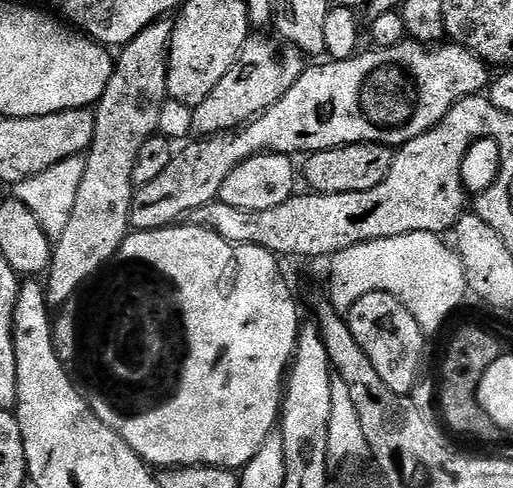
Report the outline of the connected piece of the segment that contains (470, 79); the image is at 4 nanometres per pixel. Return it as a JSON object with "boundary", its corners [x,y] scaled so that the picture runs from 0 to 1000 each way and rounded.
{"boundary":[[[789,78],[780,90],[756,98],[725,96],[721,105],[702,105],[676,123],[645,123],[635,127],[637,131],[618,133],[616,139],[593,137],[589,152],[559,184],[513,230],[489,240],[472,258],[359,293],[357,311],[343,309],[329,336],[314,348],[314,357],[306,357],[306,365],[277,371],[257,391],[253,465],[263,471],[324,467],[343,457],[345,447],[363,445],[374,428],[421,408],[439,365],[460,338],[507,311],[544,311],[552,318],[579,320],[583,311],[618,316],[626,305],[696,293],[741,293],[762,303],[784,301],[819,273],[848,260],[897,197],[940,191],[953,172],[949,125],[885,86],[864,86],[854,94],[834,96]]]}

